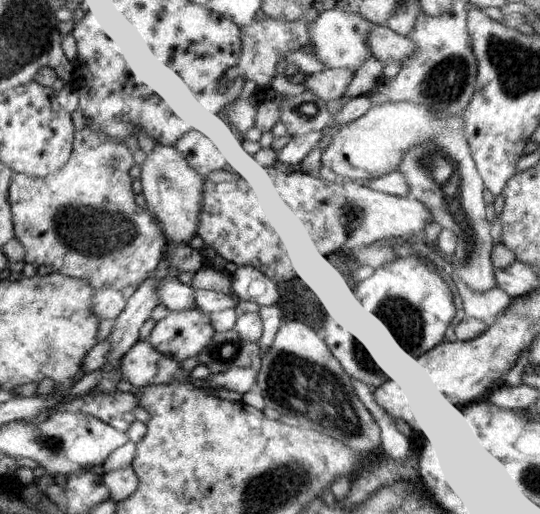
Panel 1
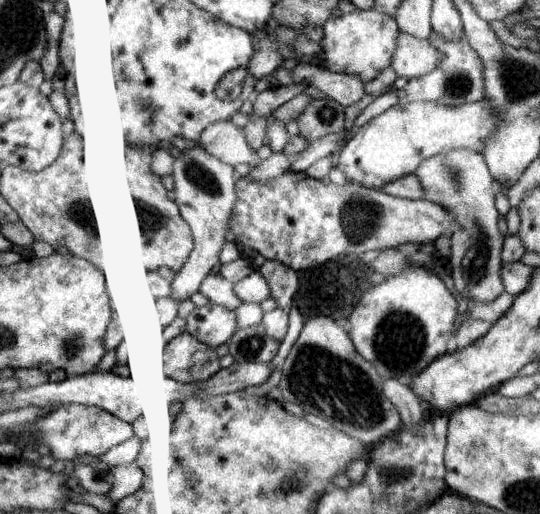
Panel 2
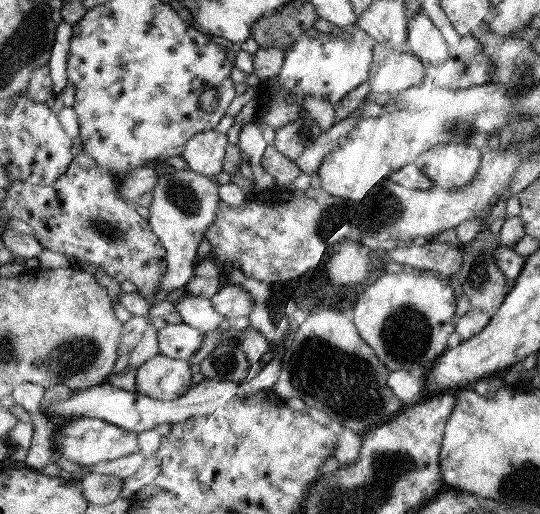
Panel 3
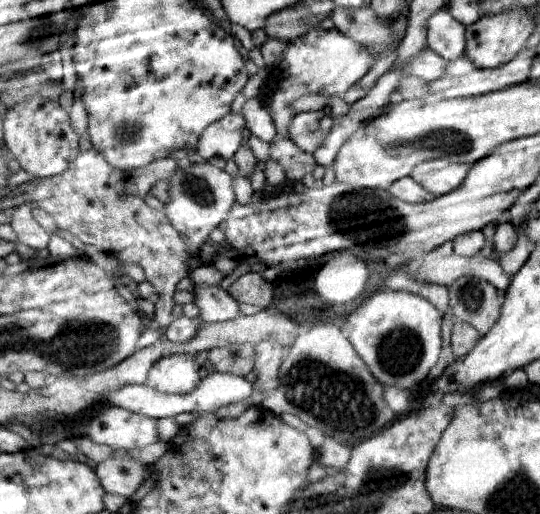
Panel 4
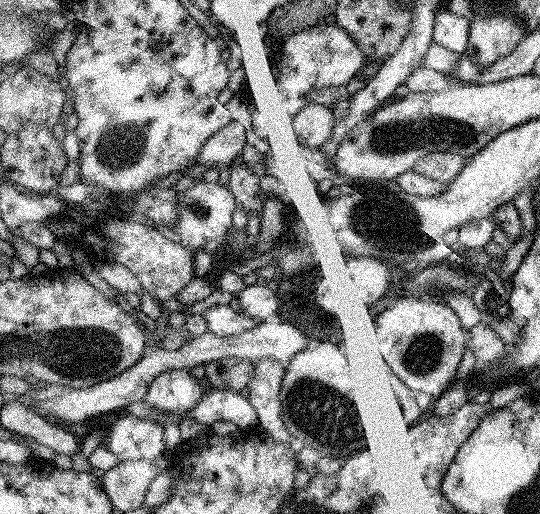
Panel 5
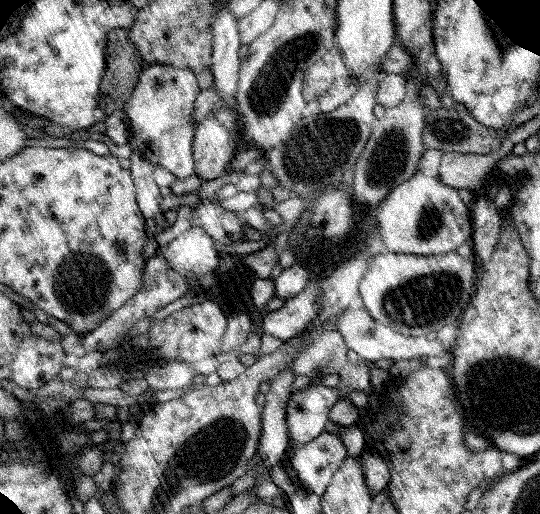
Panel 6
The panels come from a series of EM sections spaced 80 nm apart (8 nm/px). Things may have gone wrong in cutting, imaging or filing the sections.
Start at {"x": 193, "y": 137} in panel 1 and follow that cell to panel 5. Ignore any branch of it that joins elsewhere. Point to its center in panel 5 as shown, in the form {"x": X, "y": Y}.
{"x": 223, "y": 148}

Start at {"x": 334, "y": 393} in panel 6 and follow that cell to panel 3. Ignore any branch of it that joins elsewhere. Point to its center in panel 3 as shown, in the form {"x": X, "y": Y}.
{"x": 162, "y": 378}

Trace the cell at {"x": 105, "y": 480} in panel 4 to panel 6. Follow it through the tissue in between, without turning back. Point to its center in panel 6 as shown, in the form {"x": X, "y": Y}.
{"x": 347, "y": 500}

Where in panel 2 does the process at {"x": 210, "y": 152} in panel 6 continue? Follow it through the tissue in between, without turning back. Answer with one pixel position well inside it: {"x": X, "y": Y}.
{"x": 325, "y": 116}

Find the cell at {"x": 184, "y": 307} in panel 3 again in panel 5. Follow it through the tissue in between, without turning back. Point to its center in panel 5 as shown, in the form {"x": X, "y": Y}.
{"x": 223, "y": 321}

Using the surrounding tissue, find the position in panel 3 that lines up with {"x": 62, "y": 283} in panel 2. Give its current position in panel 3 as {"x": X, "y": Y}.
{"x": 65, "y": 294}

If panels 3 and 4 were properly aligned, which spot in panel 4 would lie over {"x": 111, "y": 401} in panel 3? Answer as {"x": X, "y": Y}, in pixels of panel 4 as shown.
{"x": 121, "y": 389}

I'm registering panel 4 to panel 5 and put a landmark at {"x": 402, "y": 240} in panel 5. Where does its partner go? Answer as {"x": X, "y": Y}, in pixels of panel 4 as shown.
{"x": 384, "y": 238}

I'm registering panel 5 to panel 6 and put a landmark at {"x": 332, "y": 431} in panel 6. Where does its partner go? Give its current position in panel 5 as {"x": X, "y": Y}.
{"x": 175, "y": 429}

